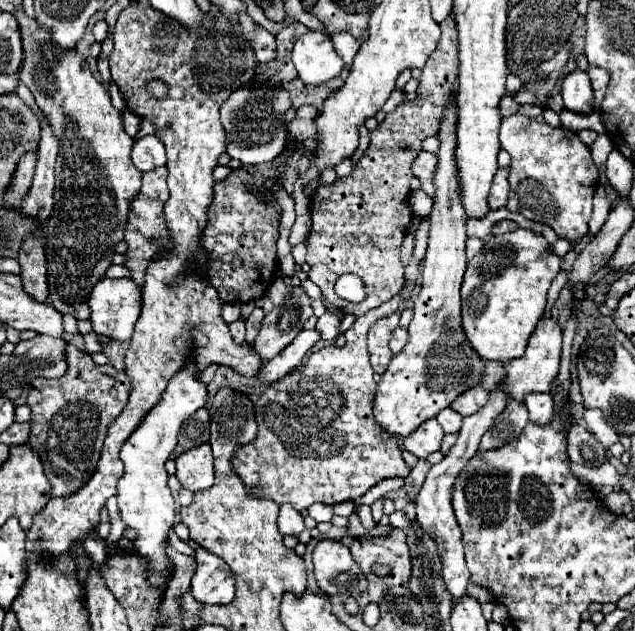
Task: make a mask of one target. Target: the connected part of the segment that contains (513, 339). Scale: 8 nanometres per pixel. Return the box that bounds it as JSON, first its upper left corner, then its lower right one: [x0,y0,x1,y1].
[461,229,561,361]

